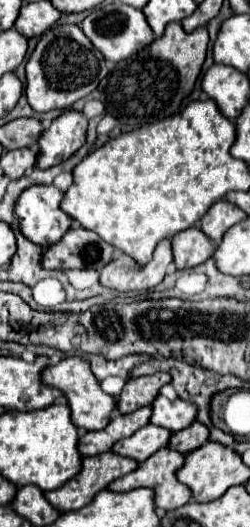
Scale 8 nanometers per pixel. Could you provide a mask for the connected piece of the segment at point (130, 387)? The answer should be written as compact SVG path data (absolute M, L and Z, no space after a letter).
M157 372L157 374L151 374L151 376L139 376L139 378L131 378L125 388L121 390L121 394L117 396L117 410L121 414L127 414L127 412L135 412L137 408L141 406L149 406L159 388L163 384L169 382L169 374L167 372Z

